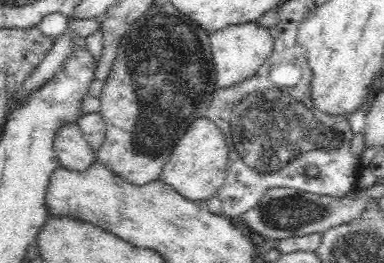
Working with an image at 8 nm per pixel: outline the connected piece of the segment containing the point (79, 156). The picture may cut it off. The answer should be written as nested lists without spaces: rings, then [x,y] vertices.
[[[63,123],[54,138],[54,150],[62,168],[82,172],[97,159],[96,152],[89,147],[77,123]]]

